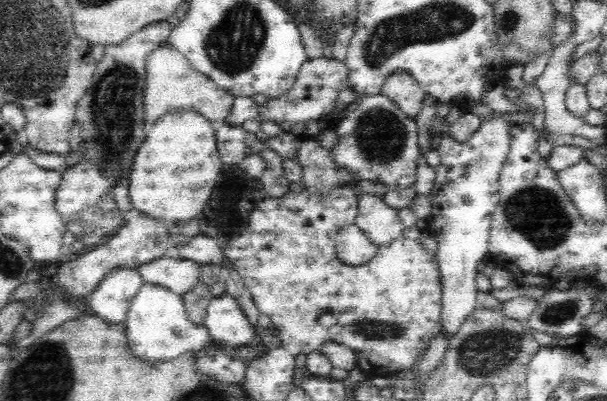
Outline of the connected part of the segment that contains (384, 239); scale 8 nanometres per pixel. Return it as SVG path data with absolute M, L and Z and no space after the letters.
M359 191L357 209L354 224L377 247L389 245L394 239L406 235L399 212L389 207L382 196Z

